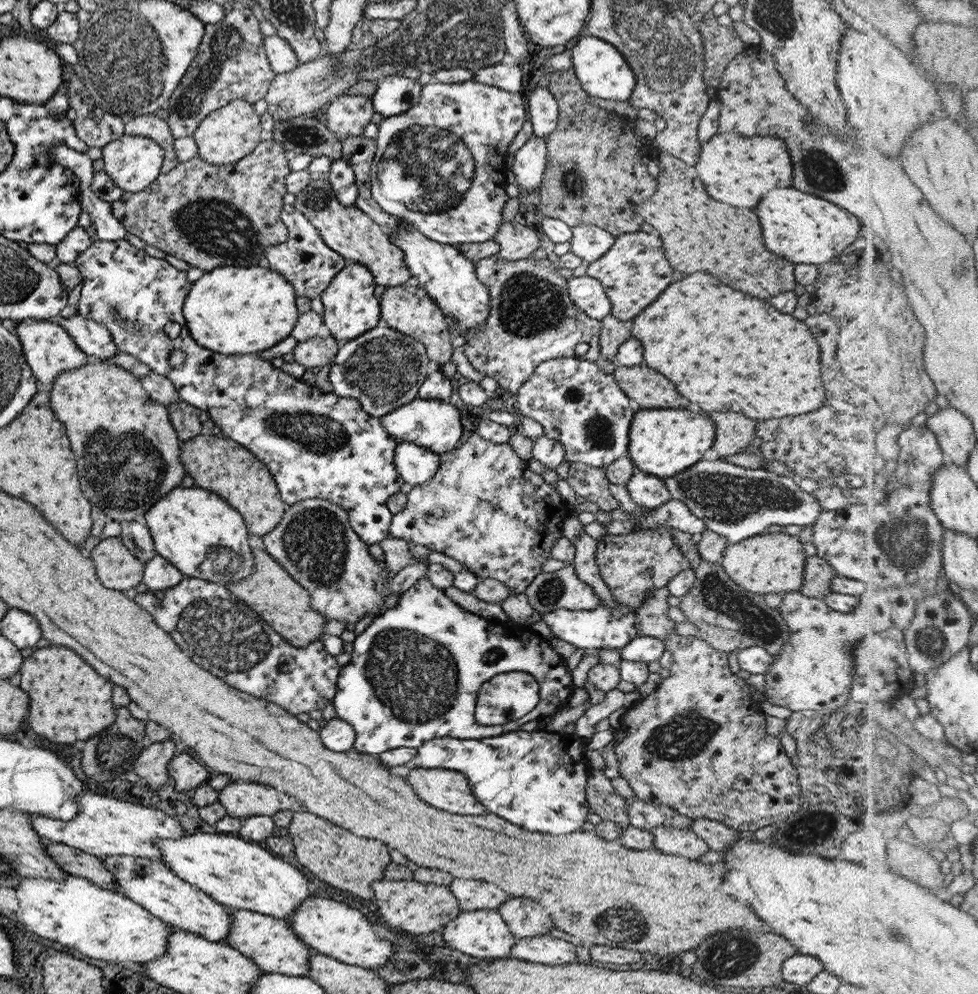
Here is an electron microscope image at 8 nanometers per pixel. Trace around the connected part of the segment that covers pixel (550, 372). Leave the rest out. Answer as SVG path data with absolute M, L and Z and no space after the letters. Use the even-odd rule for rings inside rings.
M555 358L553 360L545 360L545 362L537 365L533 372L529 375L529 378L517 389L516 396L517 406L516 410L519 410L521 416L532 418L536 420L543 429L543 435L550 439L556 440L564 450L564 460L569 463L583 463L584 465L600 468L600 466L606 467L611 461L617 460L627 450L629 425L634 415L631 406L629 406L629 397L624 395L624 392L619 388L616 380L612 374L607 374L599 369L599 366L595 362L588 362L575 358Z

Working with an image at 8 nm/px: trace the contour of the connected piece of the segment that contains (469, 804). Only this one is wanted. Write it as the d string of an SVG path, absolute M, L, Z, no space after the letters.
M409 768L407 782L429 806L453 814L486 814L486 808L473 796L465 775L445 769Z

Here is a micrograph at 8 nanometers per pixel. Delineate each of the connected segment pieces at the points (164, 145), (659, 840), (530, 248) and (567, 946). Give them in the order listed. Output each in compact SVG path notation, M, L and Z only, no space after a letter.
M143 114L124 120L123 123L124 134L148 137L162 148L161 173L166 173L178 163L172 147L174 136L170 133L164 120L156 117L155 114Z
M671 825L654 826L649 830L653 836L651 848L663 854L677 854L691 860L698 860L708 851L705 842L689 829L673 828Z
M511 221L501 224L492 240L499 246L497 256L507 261L531 257L539 247L537 234L532 229Z
M549 934L515 939L510 957L549 966L577 962L575 945Z

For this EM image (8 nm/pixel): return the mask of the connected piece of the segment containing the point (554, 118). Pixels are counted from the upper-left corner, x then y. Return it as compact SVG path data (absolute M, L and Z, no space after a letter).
M535 87L527 98L532 135L545 139L558 122L558 104L547 87Z

